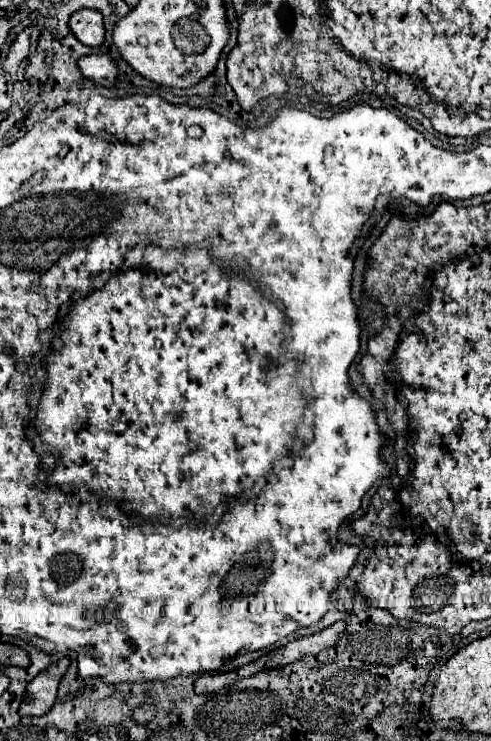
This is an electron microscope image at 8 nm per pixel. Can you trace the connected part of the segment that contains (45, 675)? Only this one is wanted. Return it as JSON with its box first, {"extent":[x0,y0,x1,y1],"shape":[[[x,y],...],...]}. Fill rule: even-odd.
{"extent":[18,659,70,717],"shape":[[[60,659],[58,663],[50,665],[48,669],[40,671],[26,687],[26,693],[24,693],[24,699],[22,699],[22,705],[18,709],[20,715],[24,717],[42,717],[46,715],[54,701],[56,701],[56,689],[58,689],[58,683],[62,679],[62,675],[66,673],[70,665],[70,659]]]}

